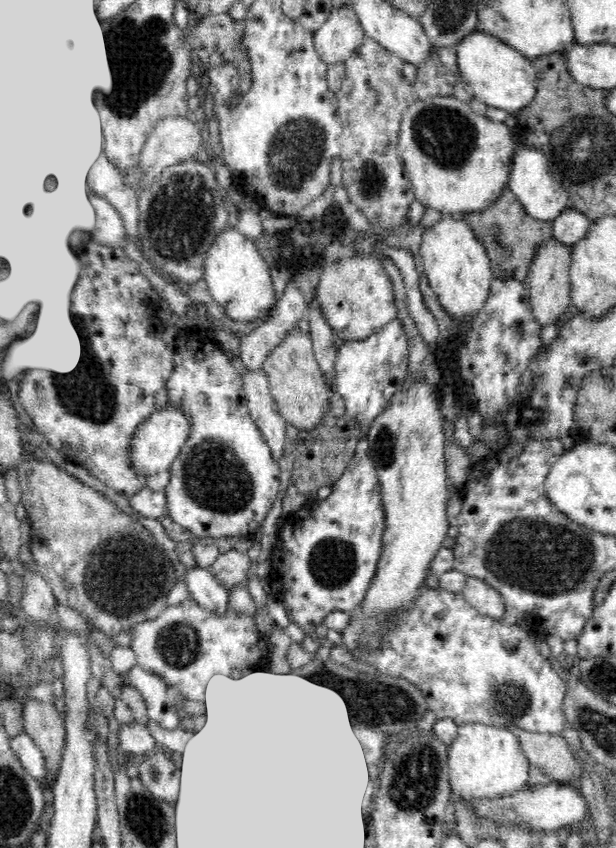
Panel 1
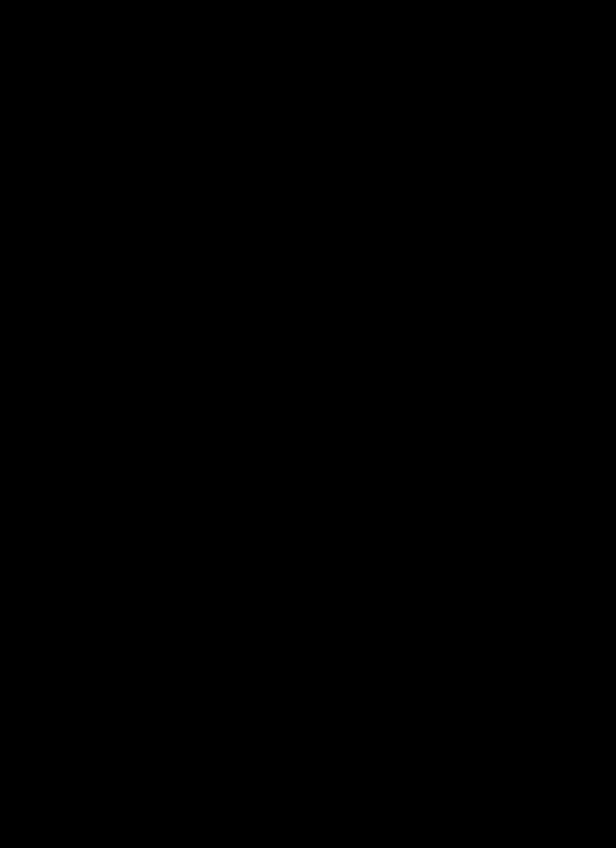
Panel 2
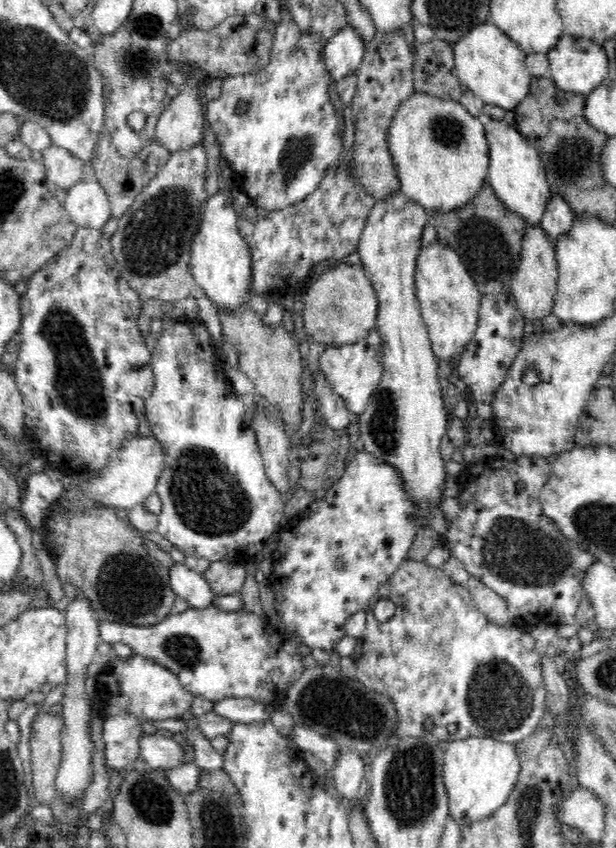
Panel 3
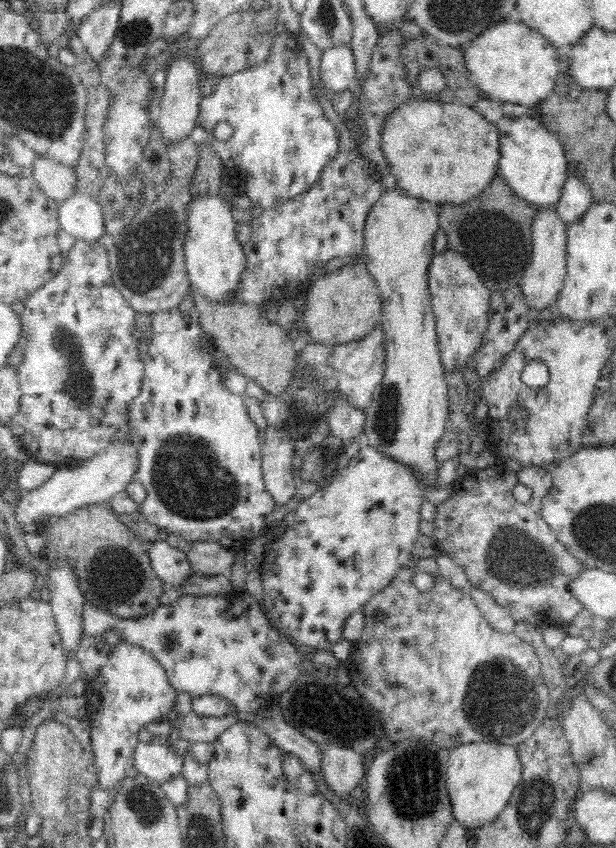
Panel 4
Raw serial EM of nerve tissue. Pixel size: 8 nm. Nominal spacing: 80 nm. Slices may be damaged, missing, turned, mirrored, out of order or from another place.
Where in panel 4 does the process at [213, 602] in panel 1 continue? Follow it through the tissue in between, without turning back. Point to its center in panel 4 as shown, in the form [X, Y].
[171, 565]

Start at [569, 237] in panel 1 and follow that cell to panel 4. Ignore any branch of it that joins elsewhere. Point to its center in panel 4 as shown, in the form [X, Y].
[575, 200]

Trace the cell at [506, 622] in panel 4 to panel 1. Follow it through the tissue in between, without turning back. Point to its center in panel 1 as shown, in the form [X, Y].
[488, 601]

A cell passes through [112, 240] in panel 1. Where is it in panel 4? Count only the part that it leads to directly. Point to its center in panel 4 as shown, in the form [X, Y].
[80, 216]

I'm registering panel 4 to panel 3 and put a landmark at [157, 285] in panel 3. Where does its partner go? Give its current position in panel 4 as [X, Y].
[157, 293]

